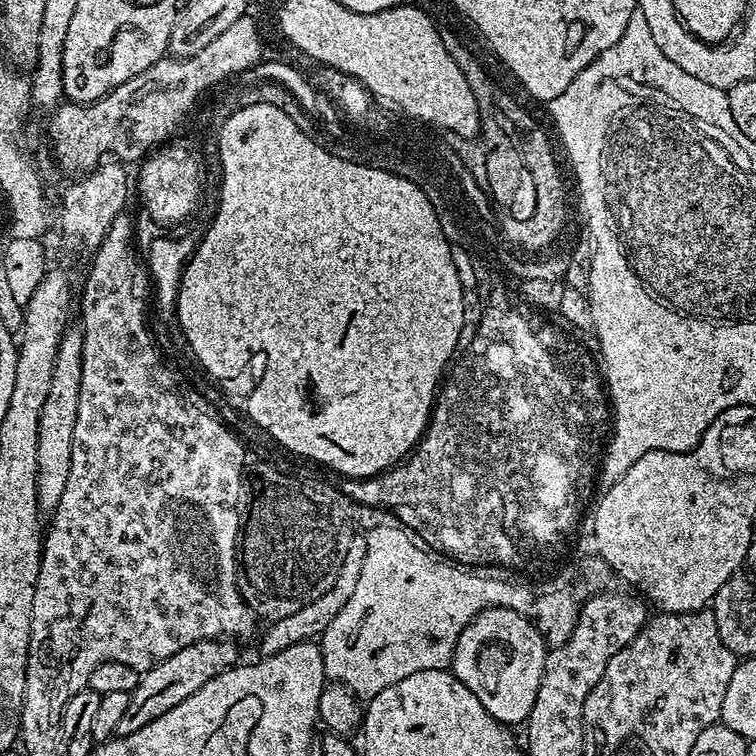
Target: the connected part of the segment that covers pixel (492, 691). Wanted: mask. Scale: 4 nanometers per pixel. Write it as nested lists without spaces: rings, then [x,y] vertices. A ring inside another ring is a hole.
[[[484,608],[462,630],[456,649],[452,651],[450,671],[464,683],[470,694],[474,694],[474,698],[478,698],[478,702],[482,702],[482,706],[486,706],[488,713],[500,724],[523,725],[534,706],[534,698],[538,698],[538,686],[542,682],[544,660],[548,654],[549,649],[542,634],[525,613],[509,608]]]

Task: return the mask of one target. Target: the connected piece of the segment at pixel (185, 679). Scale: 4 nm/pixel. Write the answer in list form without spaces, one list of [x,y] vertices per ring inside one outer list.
[[[221,638],[218,640],[199,640],[182,650],[178,654],[170,654],[166,662],[158,662],[149,672],[143,673],[138,682],[138,686],[130,695],[130,703],[126,706],[124,717],[118,722],[116,736],[134,734],[146,722],[154,722],[158,714],[166,714],[166,710],[174,710],[178,702],[186,702],[194,690],[202,690],[210,678],[222,674],[227,668],[233,667],[237,663],[237,645],[231,639]]]

